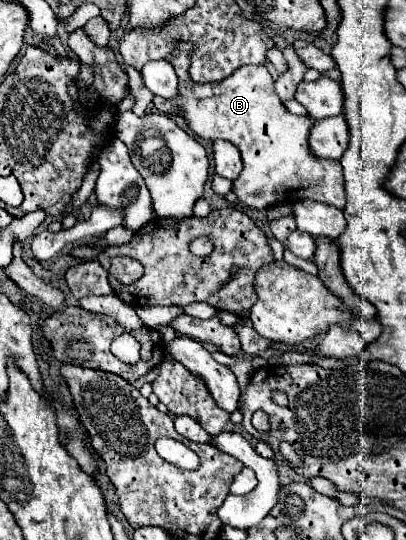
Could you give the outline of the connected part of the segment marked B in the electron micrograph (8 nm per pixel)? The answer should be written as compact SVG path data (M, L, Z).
M245 65L220 82L203 84L197 90L197 98L155 98L153 104L165 114L175 114L181 108L183 118L199 138L225 138L239 148L243 156L243 176L233 182L233 192L249 208L267 210L275 204L291 204L295 196L289 194L293 192L297 192L297 196L301 192L301 200L309 198L339 210L345 208L339 160L319 160L311 152L307 138L313 120L287 112L273 90L273 78L264 65Z

